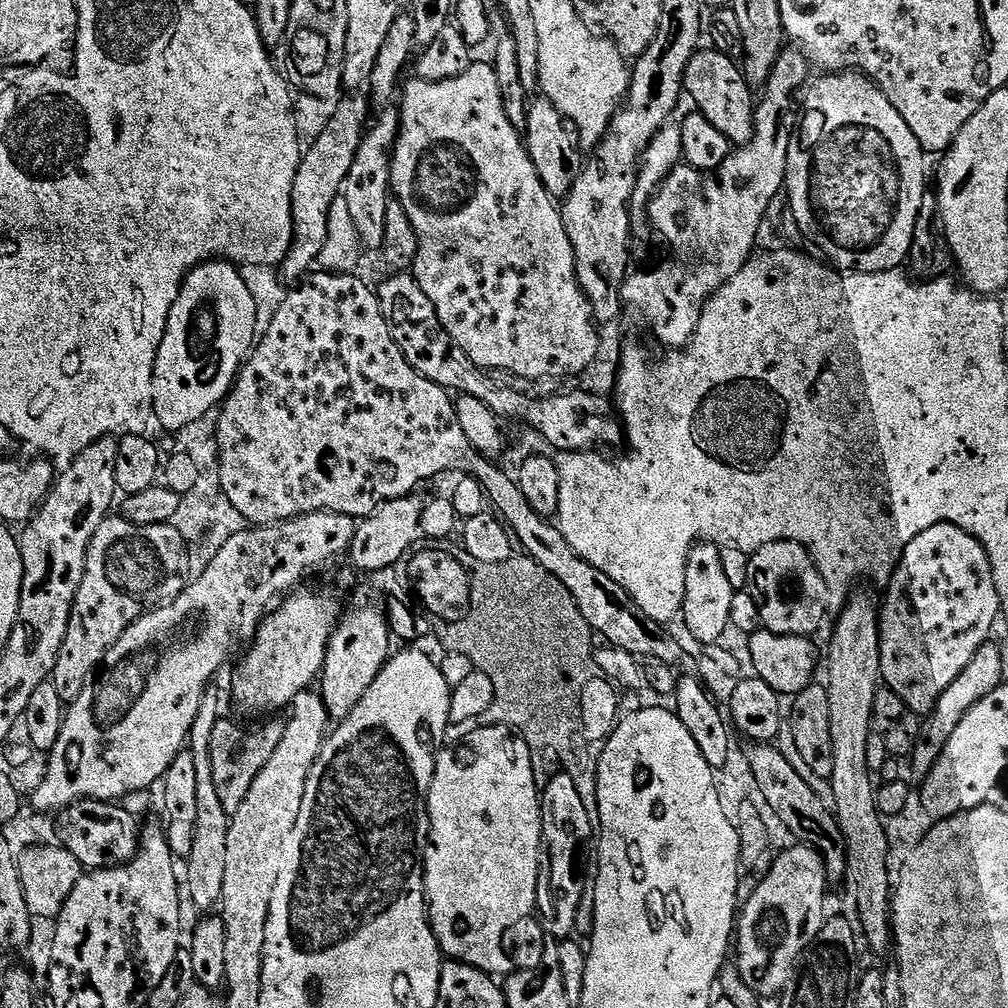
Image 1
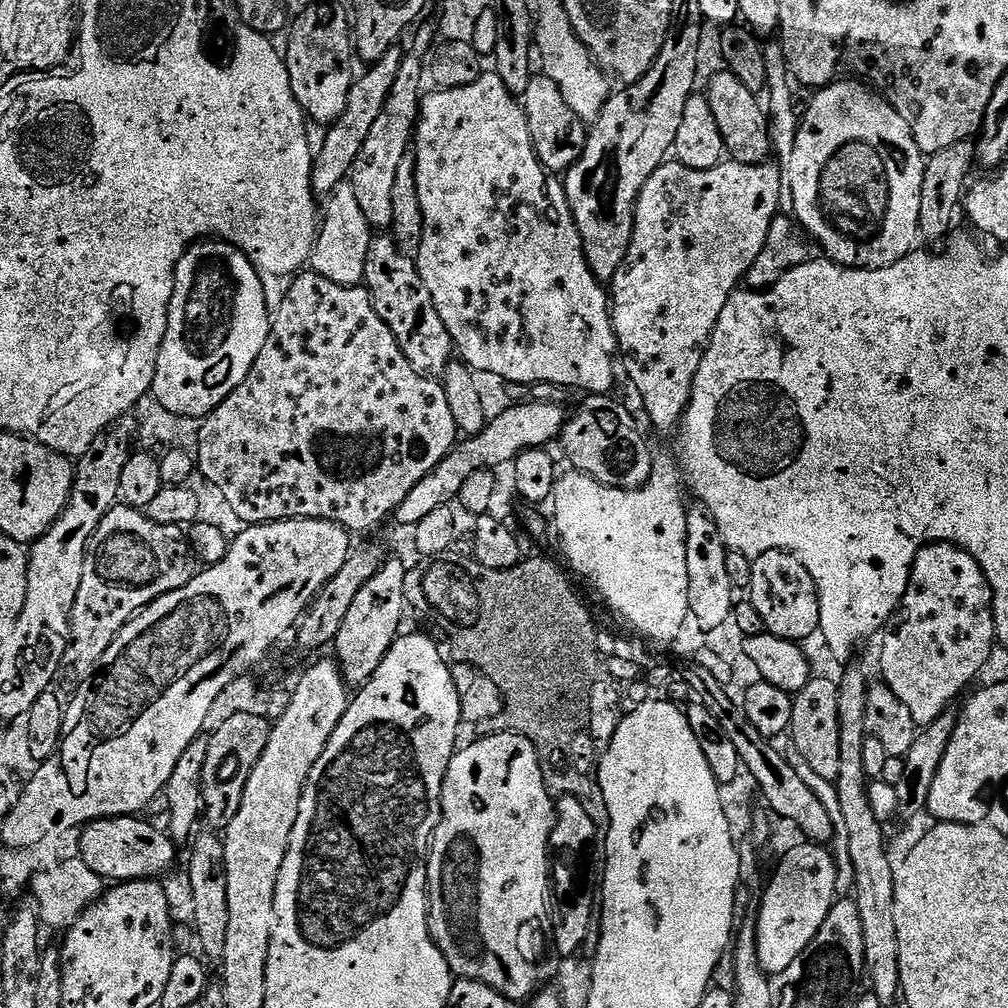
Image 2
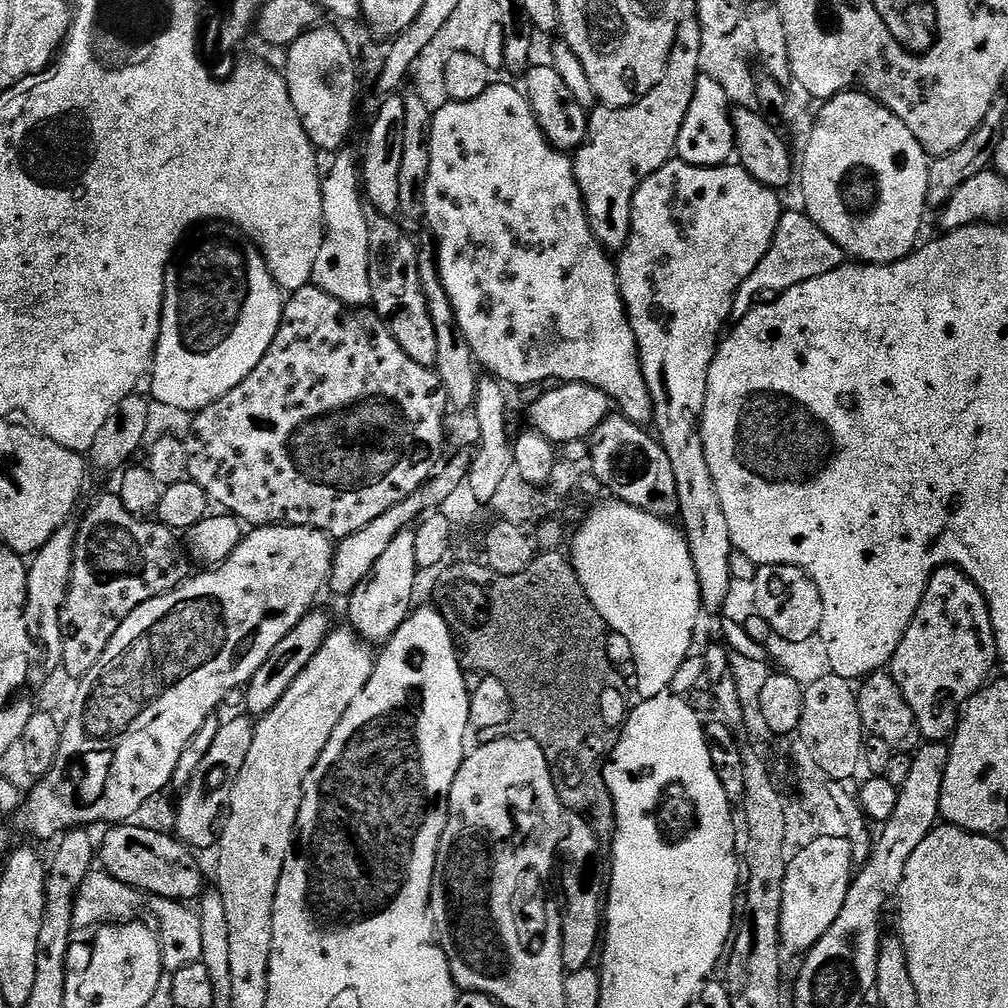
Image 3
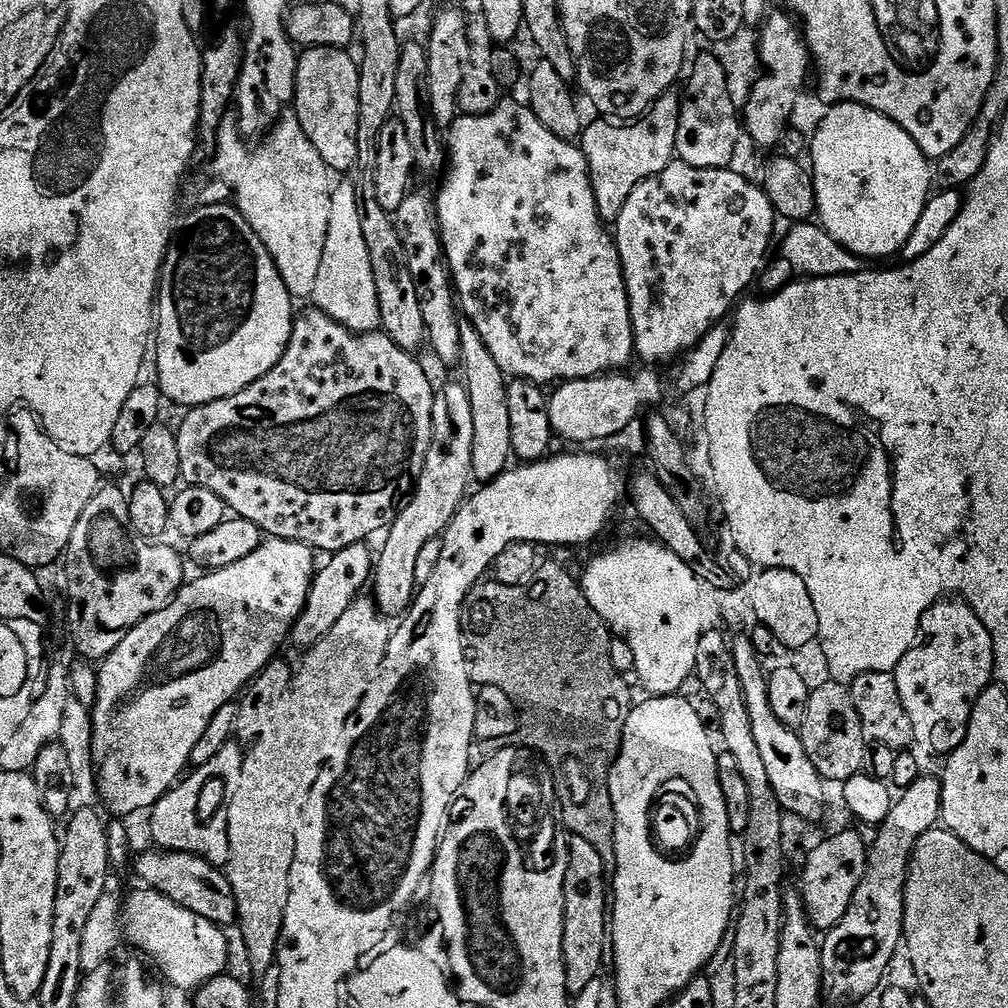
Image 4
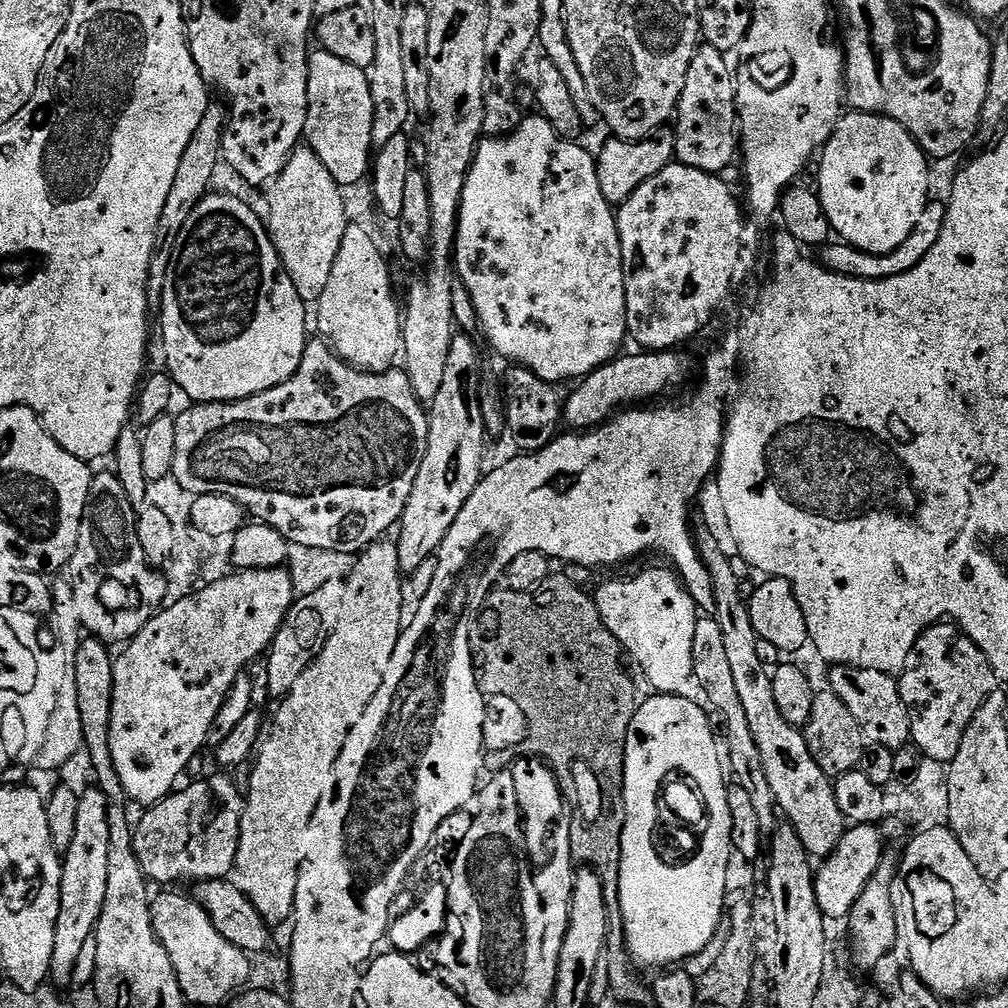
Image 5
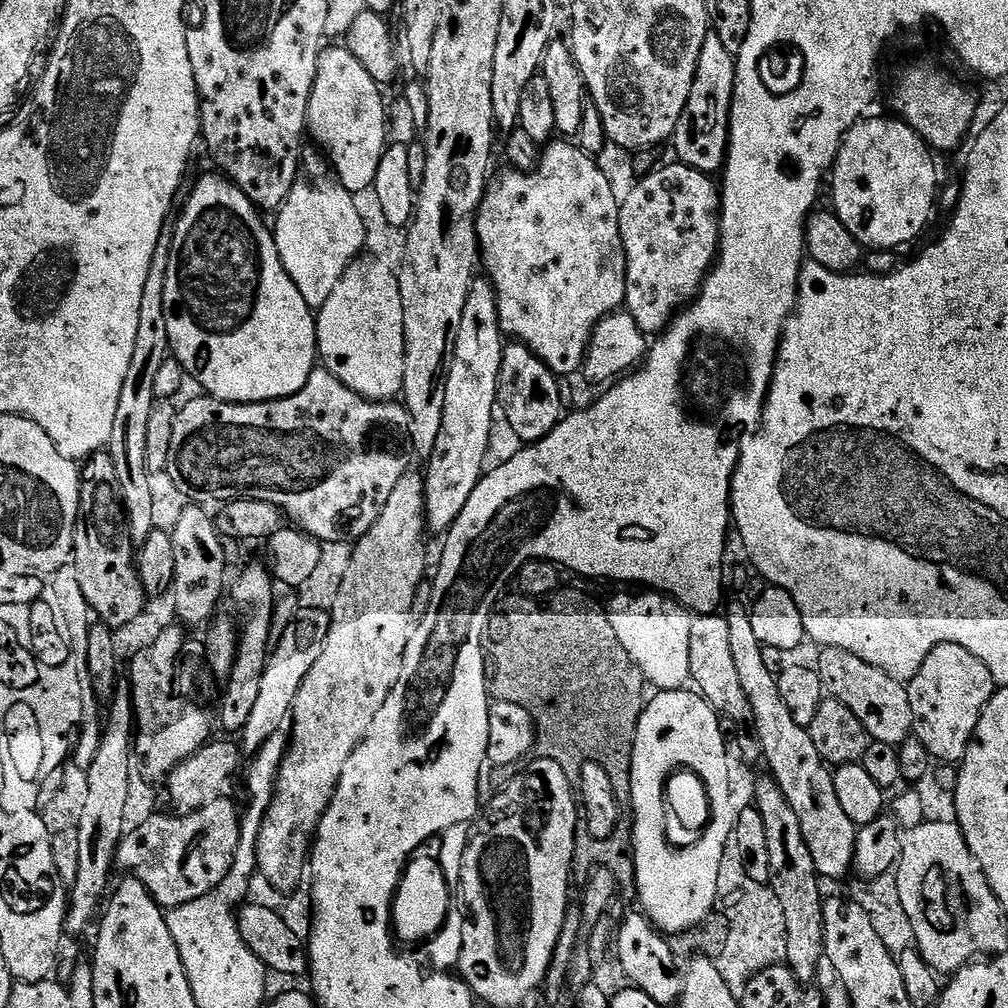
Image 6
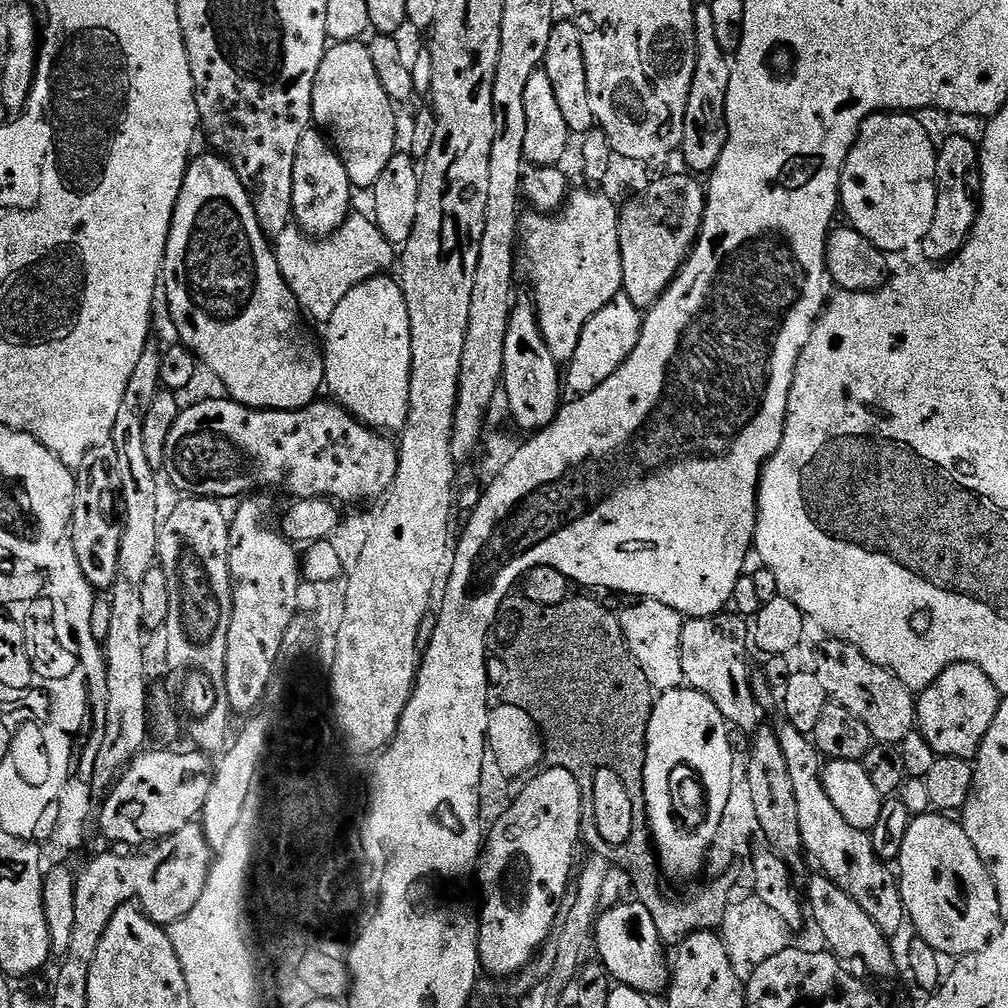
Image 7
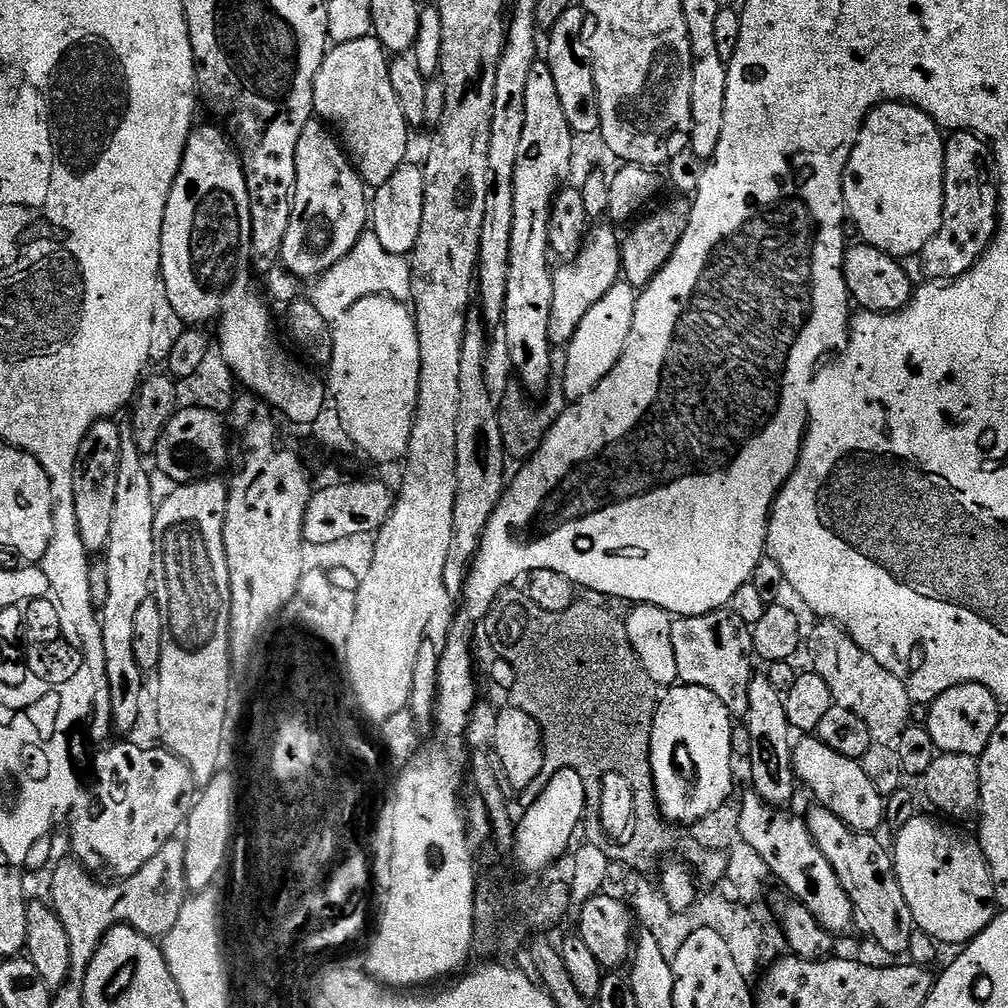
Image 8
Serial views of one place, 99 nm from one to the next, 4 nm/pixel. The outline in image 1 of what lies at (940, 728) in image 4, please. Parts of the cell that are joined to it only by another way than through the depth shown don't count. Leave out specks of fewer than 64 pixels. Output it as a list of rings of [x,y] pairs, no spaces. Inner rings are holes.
[[[953,524],[930,526],[930,530],[922,530],[922,534],[918,534],[914,538],[914,542],[910,542],[904,548],[902,558],[896,563],[896,568],[892,572],[891,580],[887,581],[886,588],[888,588],[888,593],[885,594],[884,600],[882,596],[882,607],[880,608],[880,674],[886,687],[894,694],[898,694],[898,698],[902,698],[902,702],[906,702],[906,706],[910,706],[910,710],[914,710],[917,714],[927,714],[938,702],[942,690],[946,690],[946,686],[950,686],[950,682],[954,682],[954,678],[958,678],[958,674],[962,674],[962,670],[966,670],[970,658],[974,658],[974,654],[978,654],[980,647],[989,643],[991,636],[988,635],[991,634],[996,619],[1001,619],[1002,616],[998,590],[994,586],[994,574],[990,566],[988,551],[984,548],[984,541],[966,534],[966,530]]]

